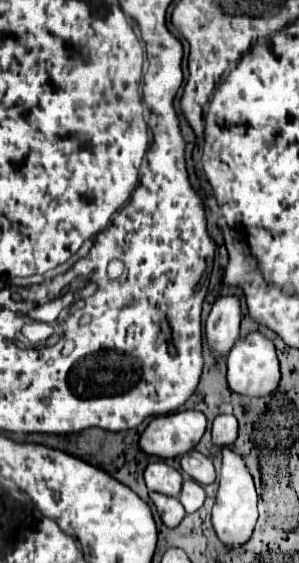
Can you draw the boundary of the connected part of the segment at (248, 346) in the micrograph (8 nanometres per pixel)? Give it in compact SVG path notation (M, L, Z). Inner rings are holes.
M251 332L245 340L239 340L235 348L227 356L227 382L229 388L237 394L243 396L253 396L253 398L263 398L269 396L281 380L279 372L279 360L275 354L275 346L269 338L265 338L259 332Z

